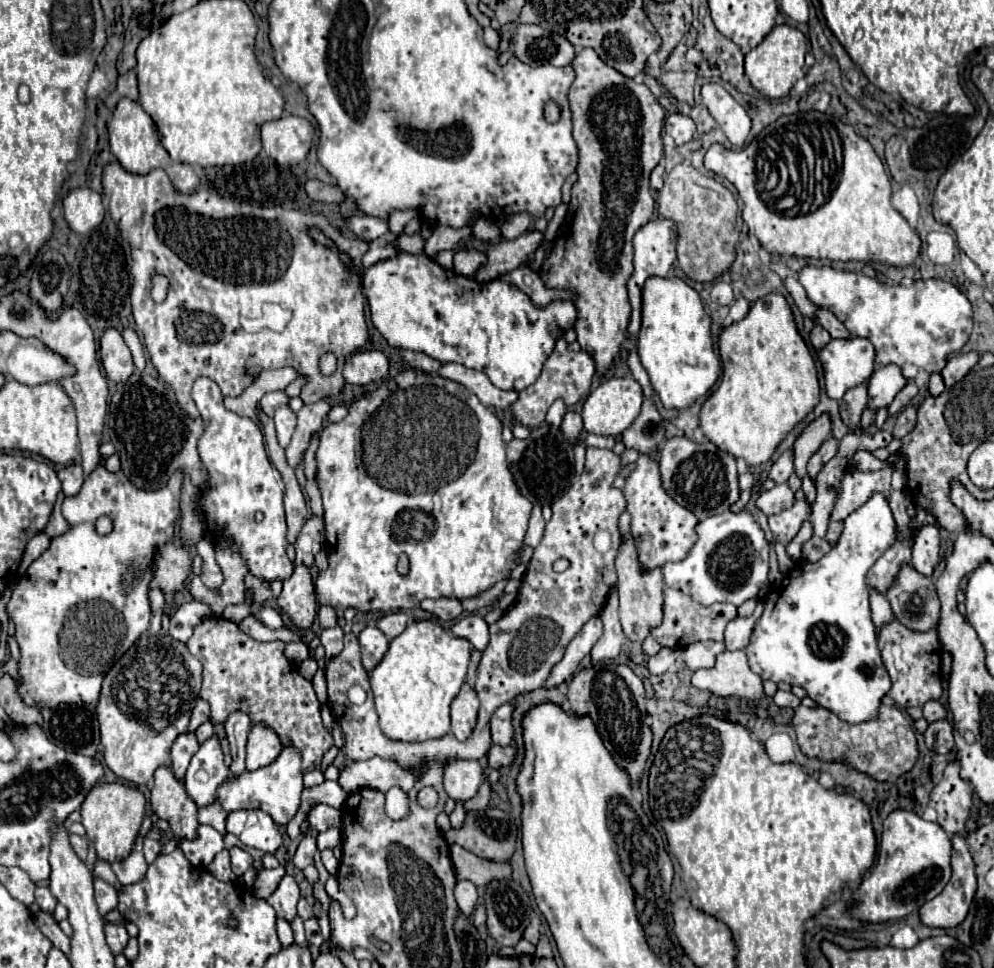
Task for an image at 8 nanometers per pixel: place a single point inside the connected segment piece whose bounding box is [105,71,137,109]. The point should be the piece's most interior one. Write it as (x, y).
(126, 84)

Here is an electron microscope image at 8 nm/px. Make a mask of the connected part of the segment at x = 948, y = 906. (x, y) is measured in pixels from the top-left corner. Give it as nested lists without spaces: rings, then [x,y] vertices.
[[[953,835],[951,837],[951,843],[953,843],[953,851],[951,851],[951,867],[953,867],[953,875],[951,875],[951,881],[945,885],[945,889],[931,901],[927,901],[921,909],[919,909],[919,915],[921,915],[921,921],[929,927],[957,927],[967,911],[969,911],[969,905],[975,897],[975,891],[977,891],[977,877],[975,877],[975,863],[973,863],[973,857],[967,849],[967,843],[961,835]]]

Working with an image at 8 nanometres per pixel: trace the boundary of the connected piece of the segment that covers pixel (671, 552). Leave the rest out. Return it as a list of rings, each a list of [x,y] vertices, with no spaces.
[[[641,455],[637,461],[635,471],[627,477],[627,485],[623,489],[627,499],[627,511],[631,513],[631,533],[637,539],[639,549],[639,561],[645,569],[661,567],[667,561],[681,561],[691,551],[691,547],[697,541],[695,525],[697,517],[677,505],[661,487],[657,461],[649,455]]]

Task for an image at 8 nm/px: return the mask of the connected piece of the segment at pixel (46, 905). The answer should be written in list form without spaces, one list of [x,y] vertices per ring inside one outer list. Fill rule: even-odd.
[[[37,887],[37,891],[35,891],[35,901],[37,901],[37,905],[41,907],[41,911],[45,911],[45,913],[53,913],[53,909],[55,909],[55,905],[57,905],[57,899],[53,899],[49,887]]]

